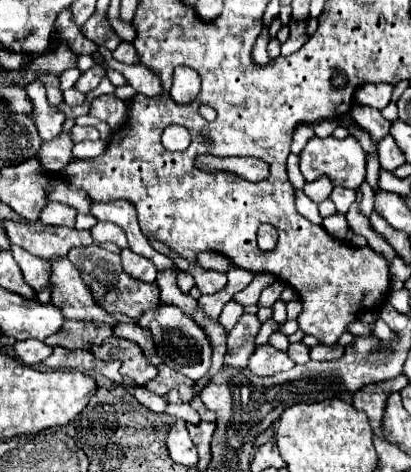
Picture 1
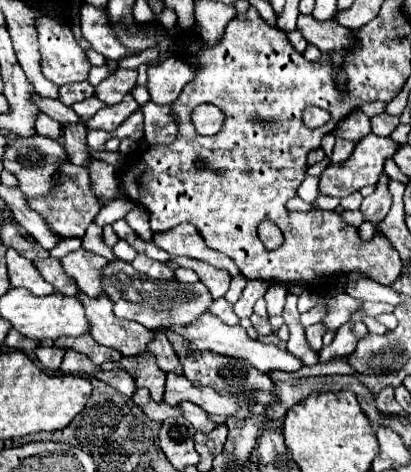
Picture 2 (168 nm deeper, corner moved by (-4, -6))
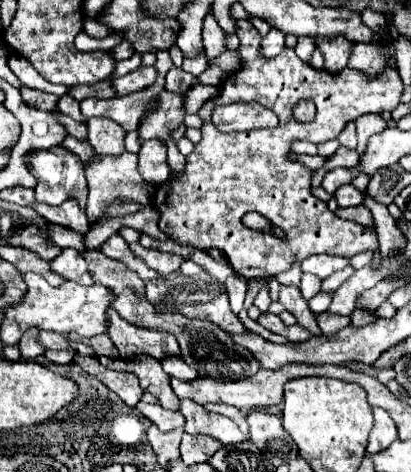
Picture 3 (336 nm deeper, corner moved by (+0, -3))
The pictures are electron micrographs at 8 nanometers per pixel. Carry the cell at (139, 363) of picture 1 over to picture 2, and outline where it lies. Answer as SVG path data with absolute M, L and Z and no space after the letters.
M143 353L137 357L125 357L119 363L115 363L117 367L123 367L137 383L137 387L147 387L151 391L153 401L161 403L163 401L163 391L165 391L165 371L159 369L155 355L151 353Z

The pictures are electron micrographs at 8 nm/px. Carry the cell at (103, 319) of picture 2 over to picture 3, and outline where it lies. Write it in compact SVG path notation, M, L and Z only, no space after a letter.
M113 308L107 310L107 336L119 348L119 356L123 360L131 356L153 356L161 360L163 356L179 356L179 344L175 336L167 332L155 332L147 328L137 328L125 322Z

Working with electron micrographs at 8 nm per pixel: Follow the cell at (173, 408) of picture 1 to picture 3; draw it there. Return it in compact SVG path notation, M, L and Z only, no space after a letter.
M181 400L181 414L187 420L187 434L209 434L223 444L239 444L247 440L247 436L237 428L233 420L229 420L227 416L211 414L193 400Z

